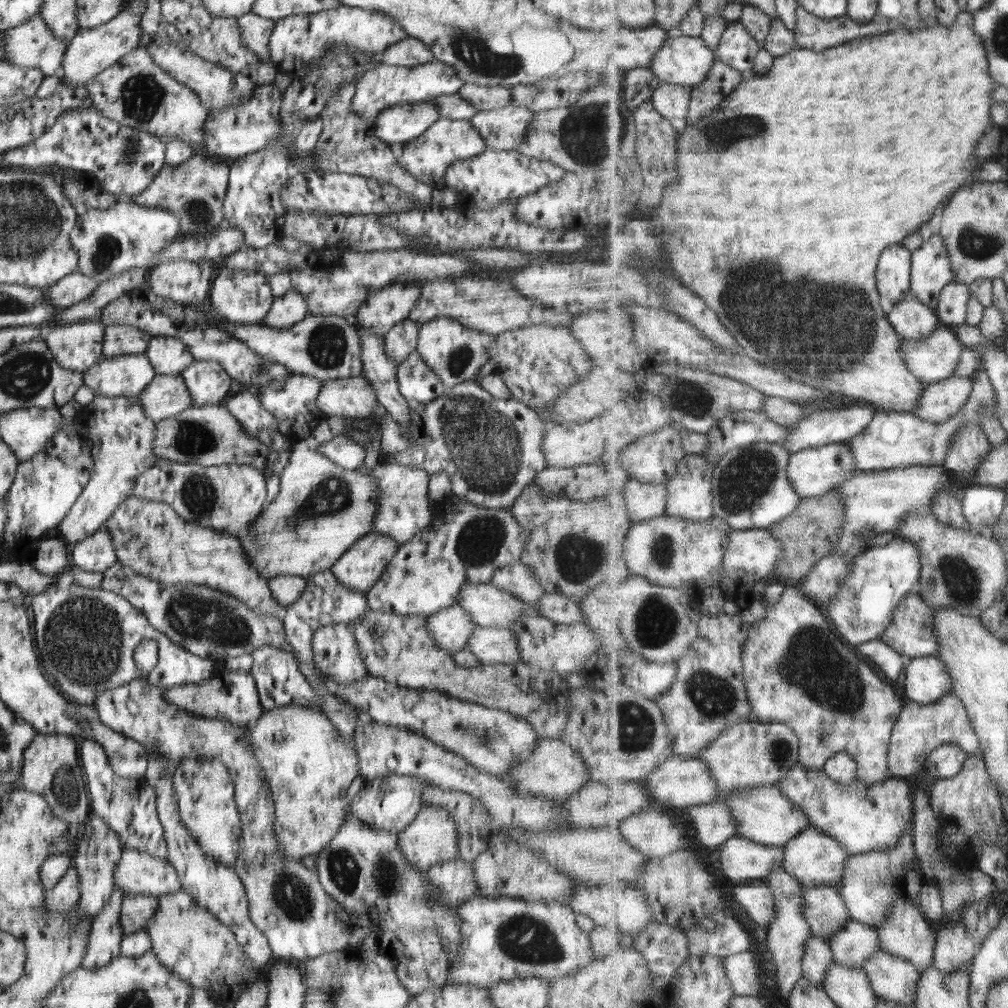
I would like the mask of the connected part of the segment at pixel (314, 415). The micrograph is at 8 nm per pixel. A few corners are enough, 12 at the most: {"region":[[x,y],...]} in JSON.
{"region":[[297,373],[252,389],[294,443],[326,418],[322,381]]}

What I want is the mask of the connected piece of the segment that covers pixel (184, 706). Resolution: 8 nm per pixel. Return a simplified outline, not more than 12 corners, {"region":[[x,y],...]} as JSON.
{"region":[[219,669],[160,687],[194,717],[253,726],[265,712],[250,672]]}

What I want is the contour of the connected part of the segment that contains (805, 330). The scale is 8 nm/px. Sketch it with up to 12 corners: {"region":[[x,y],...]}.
{"region":[[973,11],[800,47],[683,132],[669,267],[914,413],[882,255],[997,125]]}

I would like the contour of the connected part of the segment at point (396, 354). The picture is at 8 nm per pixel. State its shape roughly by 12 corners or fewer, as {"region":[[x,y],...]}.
{"region":[[416,321],[395,324],[383,337],[385,353],[398,366],[416,350]]}

